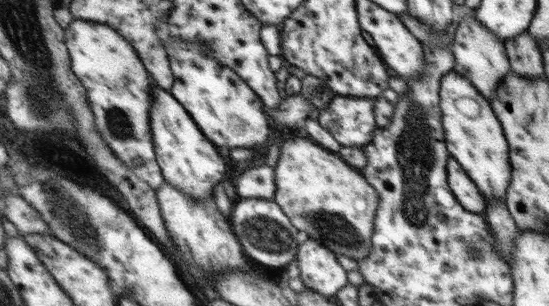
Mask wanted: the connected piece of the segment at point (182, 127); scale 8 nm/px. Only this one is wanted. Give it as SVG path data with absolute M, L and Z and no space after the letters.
M155 82L152 84L152 107L150 125L156 161L162 170L165 181L169 181L190 199L206 201L213 199L213 188L221 182L225 174L225 163L219 149L201 132L191 115L170 93Z

